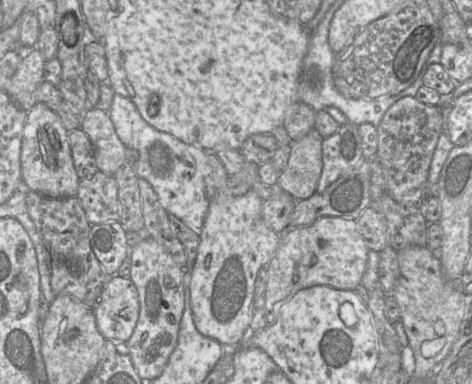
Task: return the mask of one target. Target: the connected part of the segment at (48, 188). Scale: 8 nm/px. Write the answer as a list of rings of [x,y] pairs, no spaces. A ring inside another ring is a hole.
[[[36,104],[26,111],[22,132],[21,177],[31,191],[49,198],[75,197],[80,179],[74,168],[68,131],[59,116],[45,104]]]

